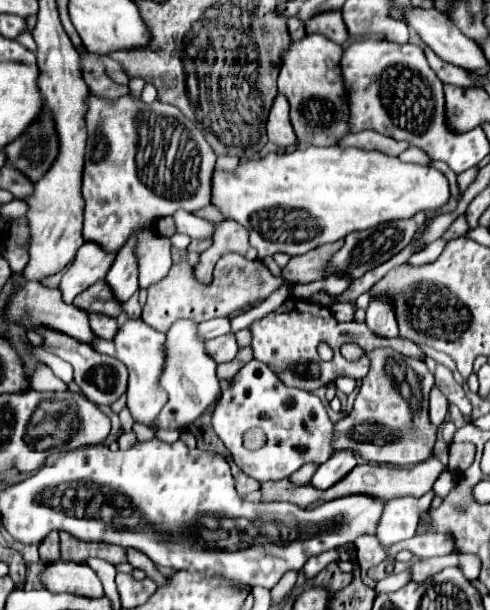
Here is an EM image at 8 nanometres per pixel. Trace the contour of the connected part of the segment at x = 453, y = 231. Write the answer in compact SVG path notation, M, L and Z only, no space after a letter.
M464 214L462 216L458 216L454 222L452 222L452 226L444 232L444 240L454 240L454 238L460 238L460 236L464 236L468 232L468 224L466 224L466 218L464 218Z

